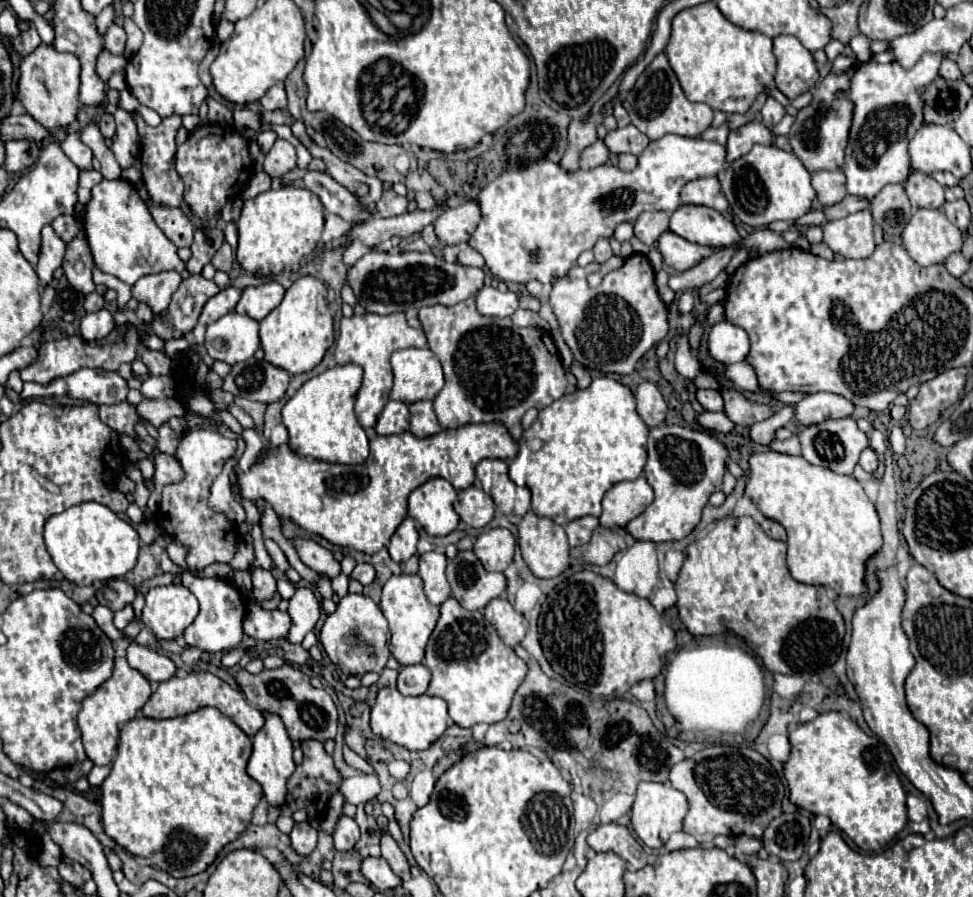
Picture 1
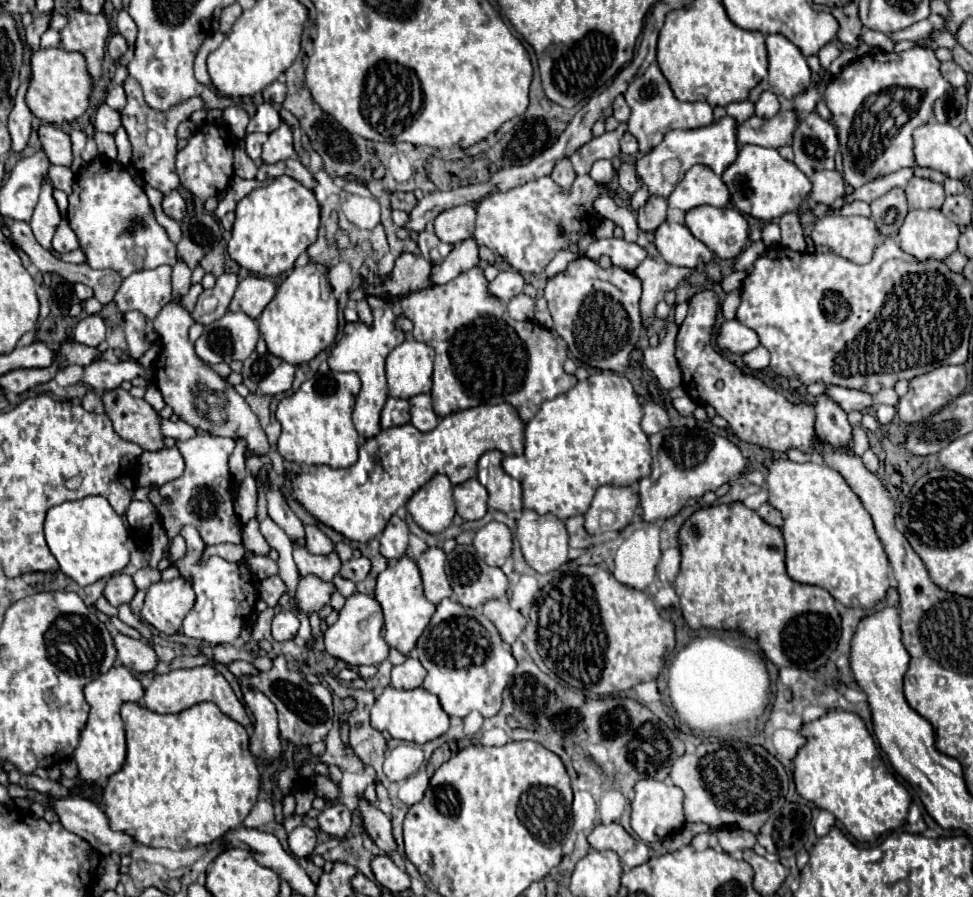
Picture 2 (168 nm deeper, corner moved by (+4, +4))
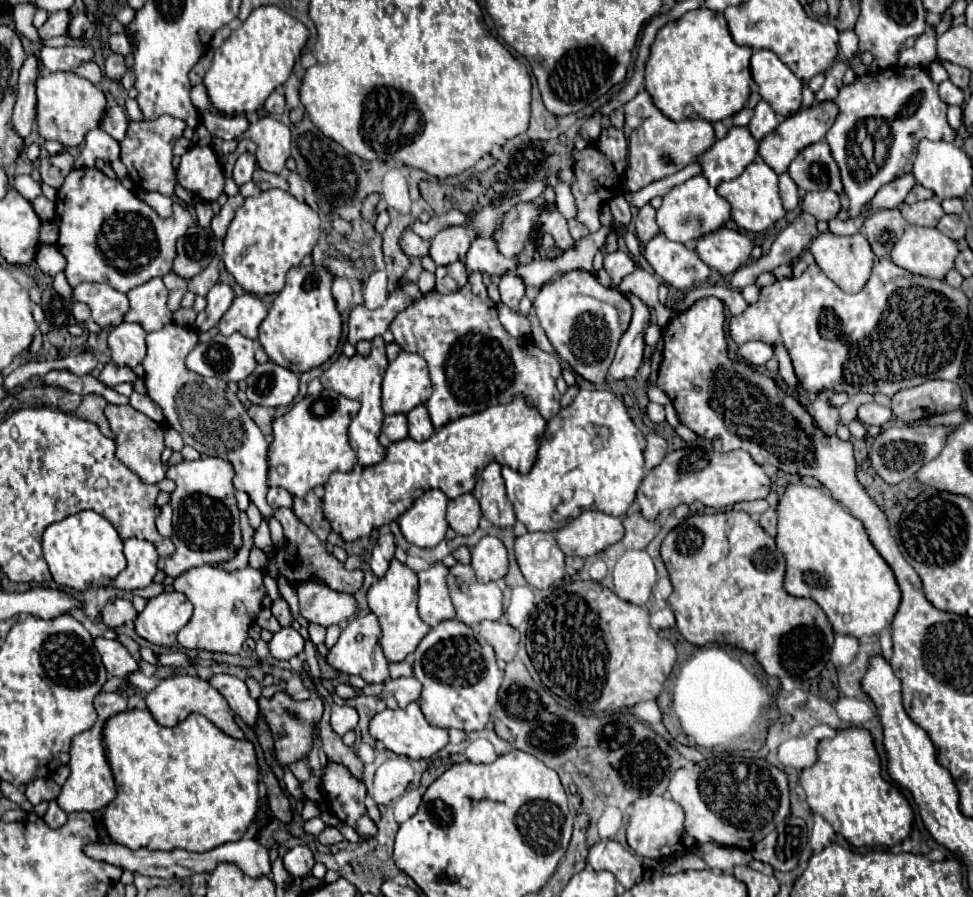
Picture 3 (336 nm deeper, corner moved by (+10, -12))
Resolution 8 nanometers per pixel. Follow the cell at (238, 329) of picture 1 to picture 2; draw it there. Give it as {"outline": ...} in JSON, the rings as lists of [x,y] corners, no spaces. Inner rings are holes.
{"outline":[[[226,312],[220,320],[204,326],[204,334],[196,342],[196,354],[204,362],[210,362],[210,364],[232,362],[232,360],[246,360],[254,352],[258,336],[260,334],[258,334],[256,320],[252,320],[244,312]]]}

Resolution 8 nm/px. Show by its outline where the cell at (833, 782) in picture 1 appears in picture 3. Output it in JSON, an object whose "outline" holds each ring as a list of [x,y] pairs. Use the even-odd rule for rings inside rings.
{"outline":[[[846,728],[836,738],[822,740],[818,762],[802,770],[800,784],[814,814],[820,814],[852,846],[896,846],[910,836],[914,812],[906,796],[882,778],[880,756],[866,728]]]}

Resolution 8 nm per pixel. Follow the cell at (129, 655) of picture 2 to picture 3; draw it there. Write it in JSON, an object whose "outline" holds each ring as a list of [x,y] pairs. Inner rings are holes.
{"outline":[[[94,638],[94,646],[102,656],[102,662],[110,676],[126,678],[130,672],[138,670],[138,662],[130,656],[130,652],[118,640]]]}

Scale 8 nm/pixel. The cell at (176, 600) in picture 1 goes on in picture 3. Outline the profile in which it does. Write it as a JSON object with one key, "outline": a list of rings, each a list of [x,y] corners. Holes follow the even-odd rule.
{"outline":[[[162,592],[150,598],[146,608],[136,618],[138,636],[146,638],[150,644],[174,646],[176,634],[188,624],[192,616],[192,604],[180,592]]]}

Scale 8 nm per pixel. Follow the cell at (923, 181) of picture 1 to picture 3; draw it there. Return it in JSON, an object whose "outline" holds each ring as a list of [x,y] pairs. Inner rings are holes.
{"outline":[[[936,198],[922,200],[916,204],[904,204],[900,208],[904,220],[912,226],[936,226],[938,220],[944,216],[944,210]]]}

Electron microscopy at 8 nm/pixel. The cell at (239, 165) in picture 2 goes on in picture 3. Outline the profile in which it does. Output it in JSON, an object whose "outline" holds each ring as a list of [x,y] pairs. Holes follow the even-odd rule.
{"outline":[[[238,192],[236,196],[232,196],[232,198],[228,198],[228,202],[220,208],[220,212],[212,218],[212,232],[216,234],[216,238],[224,238],[224,234],[226,234],[228,230],[228,226],[230,226],[230,222],[232,222],[232,218],[234,218],[234,212],[240,208],[244,204],[244,196]]]}

